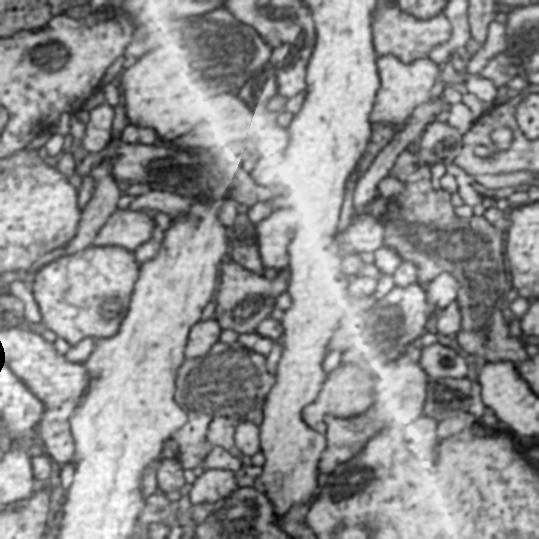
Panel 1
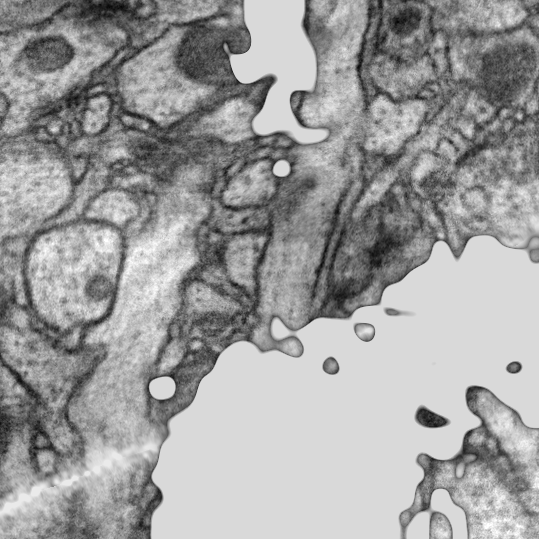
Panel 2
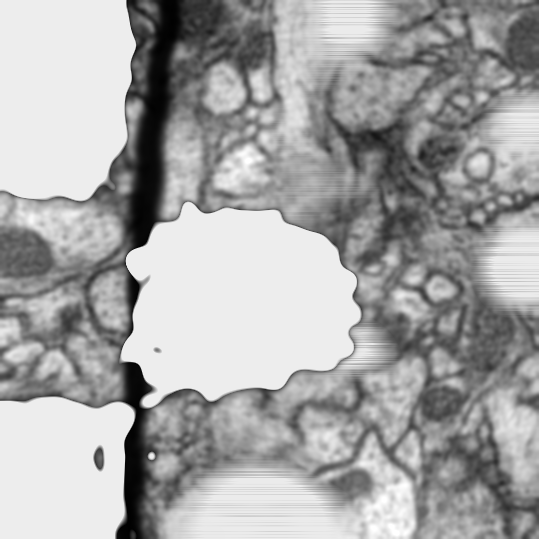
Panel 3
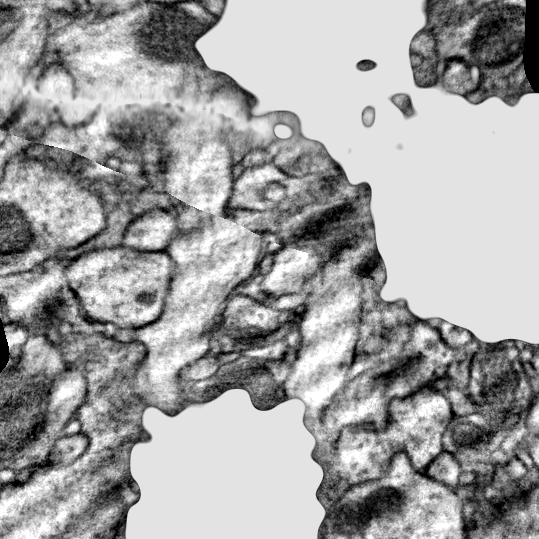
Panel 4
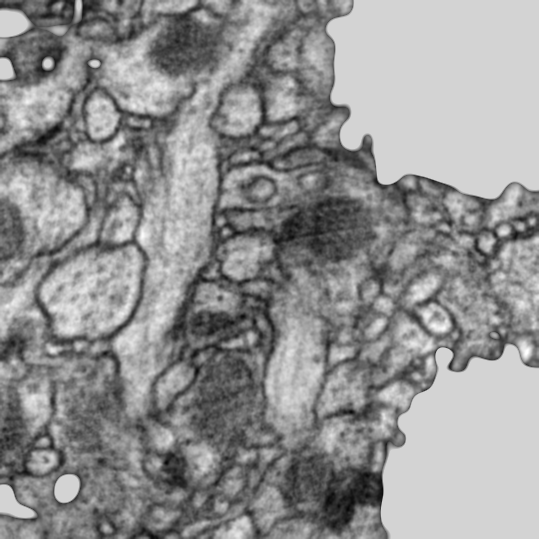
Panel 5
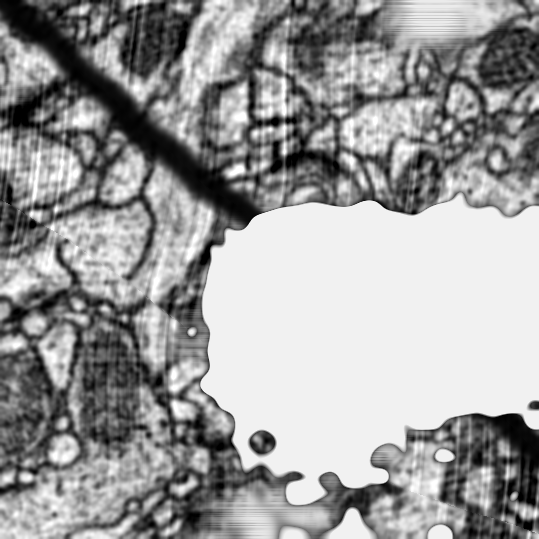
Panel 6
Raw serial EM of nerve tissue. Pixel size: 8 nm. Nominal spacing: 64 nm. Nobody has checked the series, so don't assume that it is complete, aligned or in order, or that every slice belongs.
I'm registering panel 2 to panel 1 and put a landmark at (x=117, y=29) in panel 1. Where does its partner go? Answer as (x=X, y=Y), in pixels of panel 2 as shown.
(x=117, y=23)

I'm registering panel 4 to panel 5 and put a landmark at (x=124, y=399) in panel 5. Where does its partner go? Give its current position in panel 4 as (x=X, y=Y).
(x=151, y=381)

